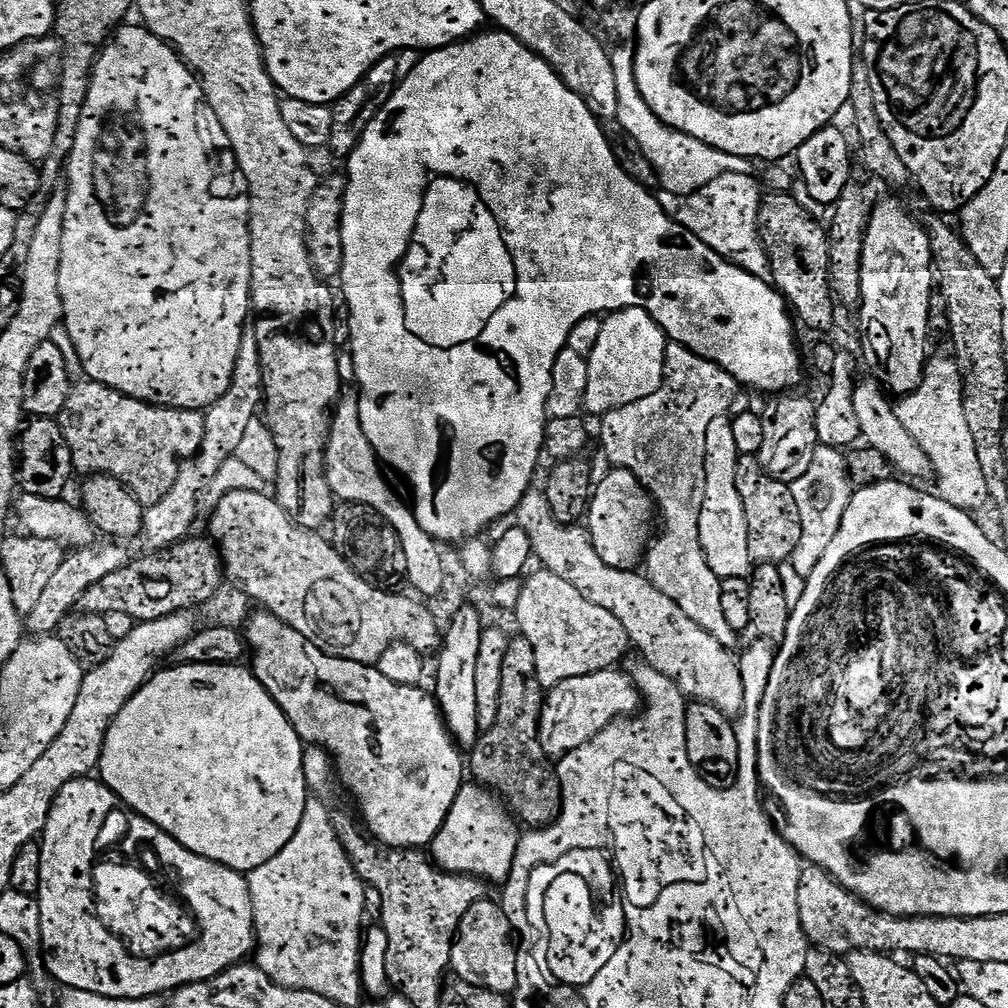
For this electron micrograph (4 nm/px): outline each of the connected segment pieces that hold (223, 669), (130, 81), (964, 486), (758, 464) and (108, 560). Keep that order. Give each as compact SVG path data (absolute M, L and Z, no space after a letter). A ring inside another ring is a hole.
M176 664L171 667L157 671L151 680L141 686L138 694L134 694L134 698L130 698L130 702L122 706L122 714L114 718L102 750L99 779L123 803L125 800L129 804L125 805L135 815L145 816L147 820L154 822L154 826L166 830L166 834L182 842L186 850L194 850L194 854L202 854L202 858L210 858L222 866L230 866L230 870L247 874L262 866L262 862L270 862L270 858L274 858L274 854L278 854L278 850L282 850L282 846L286 846L286 842L294 838L294 830L298 830L298 822L302 822L302 814L310 798L308 783L302 770L306 745L278 706L278 702L274 702L262 682L258 682L251 667L240 664Z
M143 26L128 27L121 27L96 59L86 106L82 106L82 122L78 122L78 138L74 138L74 150L66 165L66 230L62 230L62 270L58 270L58 290L64 307L62 328L72 339L72 348L87 379L102 382L102 386L110 386L110 390L118 390L147 404L157 404L160 408L199 412L218 402L230 387L234 362L246 331L243 324L250 320L252 263L248 217L252 202L248 199L248 183L226 138L226 130L222 130L214 110L205 102L195 72L181 60L171 44L159 40Z
M951 355L929 359L924 365L924 376L920 385L908 395L899 397L895 405L897 416L912 438L916 439L932 463L935 479L940 479L938 495L950 506L961 508L972 514L983 504L989 503L986 477L975 450L973 435L966 422L963 406L963 378Z
M759 455L754 456L741 456L738 462L738 494L742 498L742 510L746 510L746 530L748 531L748 537L750 538L750 558L753 565L758 564L774 564L777 566L791 561L794 550L798 550L798 541L802 538L802 517L798 515L798 502L794 502L794 494L792 493L789 485L778 482L778 478L774 478L765 470L764 464L761 462Z
M95 542L88 548L78 548L69 551L65 555L62 566L50 578L50 582L40 595L34 610L26 614L26 628L33 637L51 636L59 629L61 622L71 616L74 609L79 605L80 599L88 593L90 586L94 582L99 582L101 578L106 578L106 574L114 574L114 570L122 570L130 559L127 543L124 542Z

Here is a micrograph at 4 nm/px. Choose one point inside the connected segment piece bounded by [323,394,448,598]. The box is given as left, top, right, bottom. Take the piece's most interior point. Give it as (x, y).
(351, 465)

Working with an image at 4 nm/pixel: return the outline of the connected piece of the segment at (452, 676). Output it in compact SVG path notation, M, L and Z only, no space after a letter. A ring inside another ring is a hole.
M467 606L458 610L447 625L439 649L440 661L436 664L436 705L444 716L444 725L451 732L453 740L461 749L471 750L480 738L478 726L478 694L476 693L476 667L478 666L478 645L486 624L480 619L480 610Z

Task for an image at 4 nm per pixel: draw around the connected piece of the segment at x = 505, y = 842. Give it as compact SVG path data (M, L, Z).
M465 782L458 798L430 845L430 856L436 867L459 876L479 876L485 882L507 881L518 854L521 825L507 804L483 784Z

